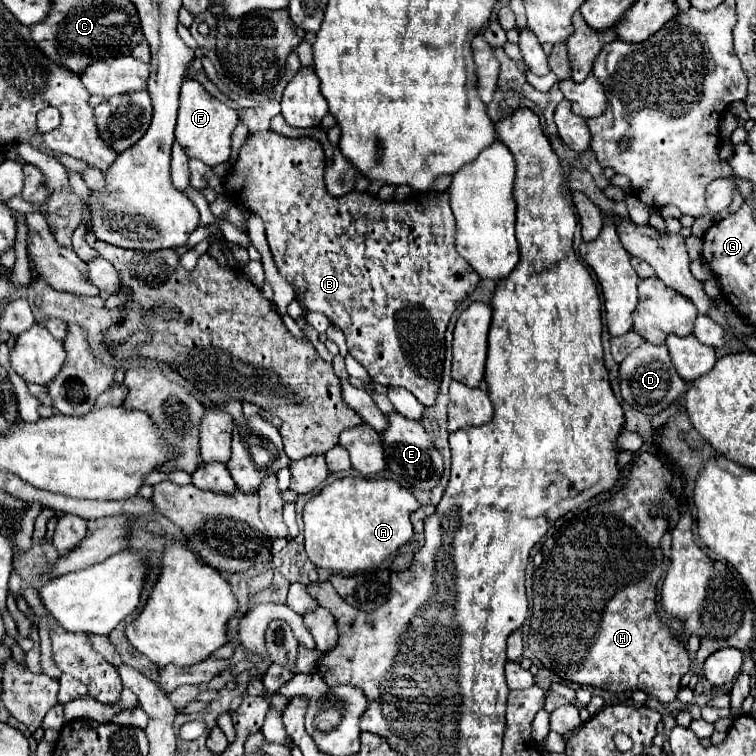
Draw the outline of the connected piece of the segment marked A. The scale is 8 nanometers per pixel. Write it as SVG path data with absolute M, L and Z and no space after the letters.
M341 478L333 484L325 486L317 496L313 496L303 510L303 522L305 522L305 552L307 558L317 566L325 570L335 572L365 572L369 568L379 566L385 558L395 554L403 544L407 544L413 536L411 526L411 512L419 508L419 502L415 496L399 486L395 480L387 478Z

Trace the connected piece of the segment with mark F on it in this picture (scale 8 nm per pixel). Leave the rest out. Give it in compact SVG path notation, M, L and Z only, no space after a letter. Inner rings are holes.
M185 80L181 88L181 106L177 118L177 142L185 154L229 154L231 156L231 134L239 118L233 108L211 96L199 82Z

